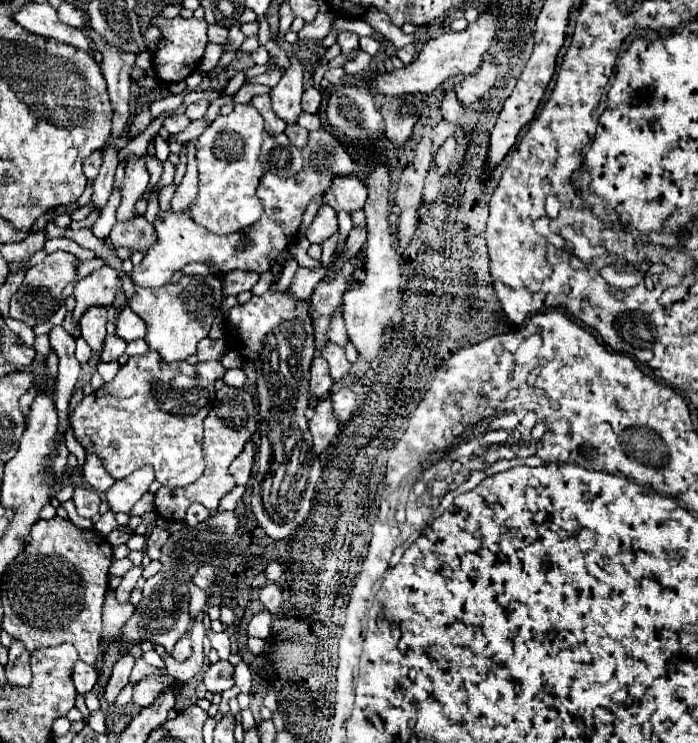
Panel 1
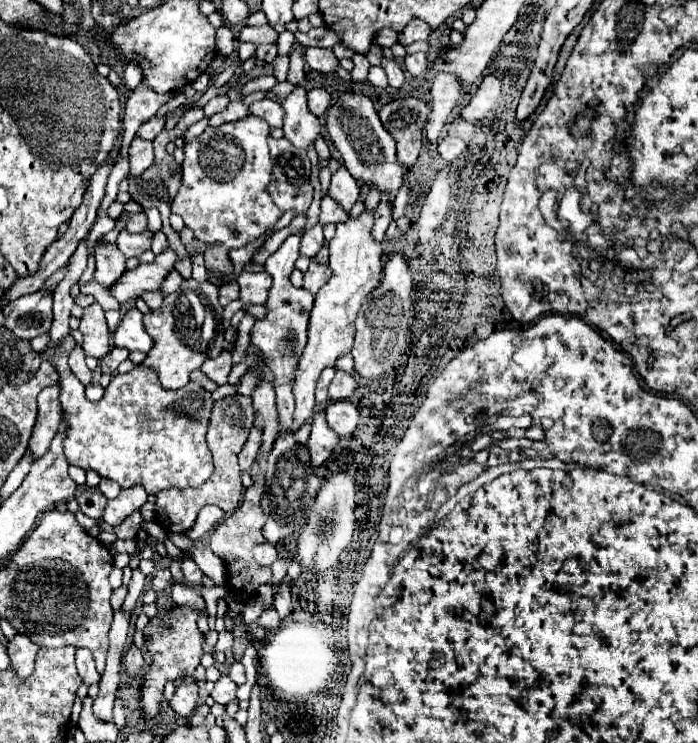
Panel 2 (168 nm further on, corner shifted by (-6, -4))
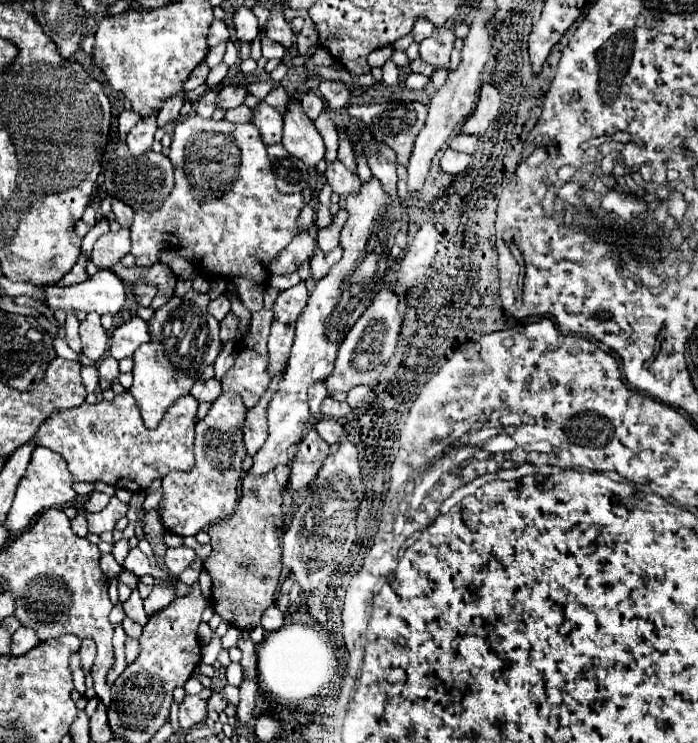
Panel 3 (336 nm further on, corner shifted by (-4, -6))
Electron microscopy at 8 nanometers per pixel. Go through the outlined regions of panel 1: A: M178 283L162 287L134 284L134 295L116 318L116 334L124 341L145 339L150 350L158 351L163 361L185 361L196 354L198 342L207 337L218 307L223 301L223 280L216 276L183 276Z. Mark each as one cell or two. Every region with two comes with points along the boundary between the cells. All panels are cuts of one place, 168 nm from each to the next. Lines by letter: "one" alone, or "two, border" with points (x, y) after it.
A: two, border (127, 305), (145, 322), (145, 335), (142, 337)

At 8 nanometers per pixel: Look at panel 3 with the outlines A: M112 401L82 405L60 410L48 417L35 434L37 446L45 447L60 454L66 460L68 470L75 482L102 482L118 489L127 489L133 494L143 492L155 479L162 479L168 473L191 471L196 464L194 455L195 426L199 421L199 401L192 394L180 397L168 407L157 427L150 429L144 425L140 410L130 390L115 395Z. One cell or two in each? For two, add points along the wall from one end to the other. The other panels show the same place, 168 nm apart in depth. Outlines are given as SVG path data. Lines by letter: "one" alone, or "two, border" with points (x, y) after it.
A: one

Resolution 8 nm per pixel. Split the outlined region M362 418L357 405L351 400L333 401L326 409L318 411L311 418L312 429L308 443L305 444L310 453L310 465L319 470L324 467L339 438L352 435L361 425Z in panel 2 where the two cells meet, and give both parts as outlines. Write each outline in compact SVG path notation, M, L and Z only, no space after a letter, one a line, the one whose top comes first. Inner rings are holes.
M351 400L330 401L323 410L326 414L327 425L337 433L339 438L350 436L361 427L358 425L358 421L362 421L359 409Z
M324 410L318 411L311 418L312 429L308 443L305 444L307 452L310 453L310 465L319 470L324 467L330 458L334 448L338 446L339 437L337 433L326 422Z

